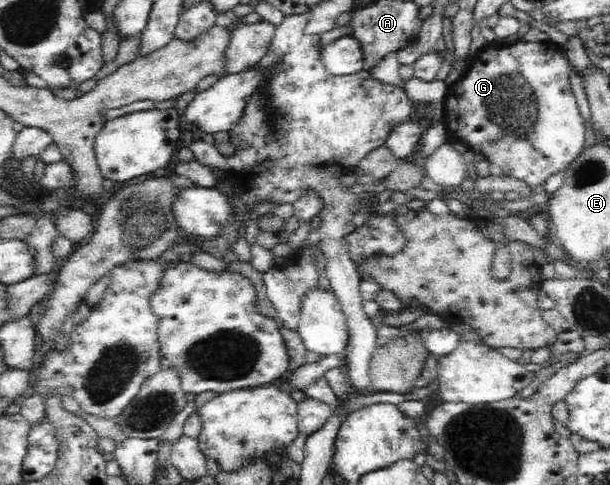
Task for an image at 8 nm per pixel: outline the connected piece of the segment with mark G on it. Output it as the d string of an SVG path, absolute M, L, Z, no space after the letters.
M516 40L509 44L493 44L489 43L486 50L482 50L476 58L471 58L470 64L463 68L463 73L456 83L450 85L449 94L443 102L443 119L442 122L452 134L464 142L471 152L481 153L494 166L502 169L506 176L516 178L518 181L523 181L528 187L541 186L546 183L552 174L558 174L560 170L564 170L572 162L585 147L584 132L586 125L584 117L579 111L575 94L572 92L569 72L572 68L566 54L563 53L563 45L547 40L544 42L530 42L524 40Z

